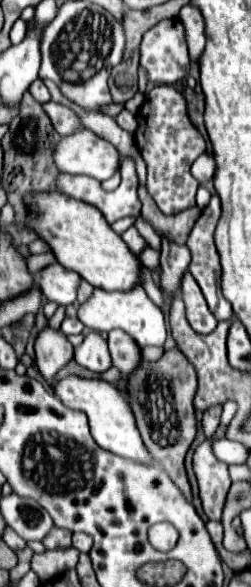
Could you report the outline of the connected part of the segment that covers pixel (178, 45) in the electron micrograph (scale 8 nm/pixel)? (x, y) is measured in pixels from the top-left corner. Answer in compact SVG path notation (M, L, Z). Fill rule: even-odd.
M178 18L162 20L144 34L140 66L146 70L148 82L174 84L186 76L190 58L184 40L184 26Z

